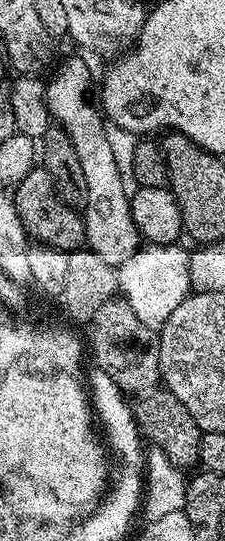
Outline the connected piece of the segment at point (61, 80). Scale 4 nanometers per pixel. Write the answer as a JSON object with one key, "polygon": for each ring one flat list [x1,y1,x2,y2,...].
{"polygon":[[68,56,60,65,55,65,56,73,47,77,44,93,48,115,64,128,78,154,86,182,86,196,82,201,84,218,84,239,87,247,107,264,125,264,142,244,140,231,132,221,132,206,129,189,122,182,114,153,110,150,105,117,101,109,88,97,92,88,92,72,80,56]]}

